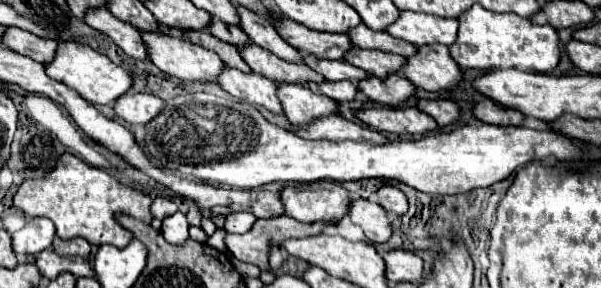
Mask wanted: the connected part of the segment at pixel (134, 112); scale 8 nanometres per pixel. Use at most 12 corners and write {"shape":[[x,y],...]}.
{"shape":[[125,93],[113,109],[127,123],[149,123],[165,103],[147,93]]}

